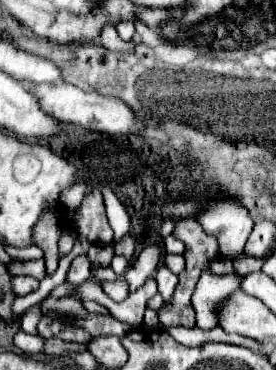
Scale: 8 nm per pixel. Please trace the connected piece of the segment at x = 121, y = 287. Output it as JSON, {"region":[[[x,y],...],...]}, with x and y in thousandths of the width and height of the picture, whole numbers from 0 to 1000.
{"region":[[[428,754],[428,759],[413,759],[413,765],[370,759],[362,770],[370,770],[370,786],[377,786],[399,808],[413,808],[413,814],[449,814],[457,797],[464,797],[464,765],[457,765],[449,754]]]}

